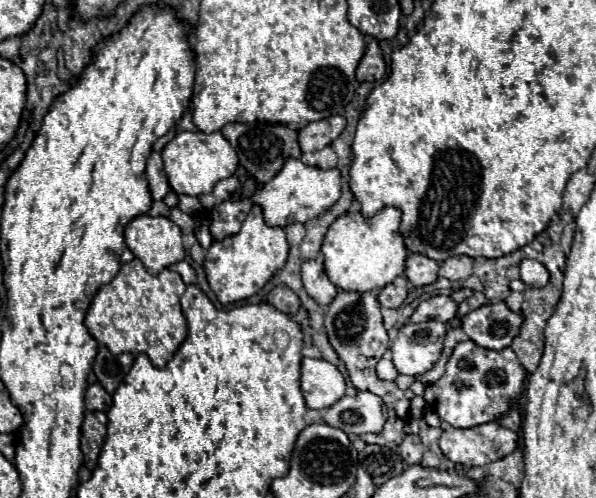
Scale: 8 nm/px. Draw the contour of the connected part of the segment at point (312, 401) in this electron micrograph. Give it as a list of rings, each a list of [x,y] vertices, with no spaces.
[[[302,358],[300,390],[308,408],[328,408],[344,396],[346,382],[336,366],[326,360]]]

